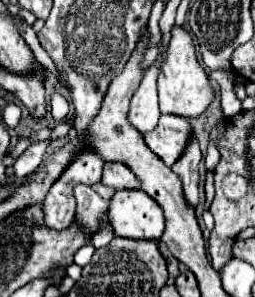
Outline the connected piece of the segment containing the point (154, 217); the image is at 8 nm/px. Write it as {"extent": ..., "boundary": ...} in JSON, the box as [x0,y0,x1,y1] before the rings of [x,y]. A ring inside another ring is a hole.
{"extent":[109,190,165,240],"boundary":[[[141,190],[115,192],[109,220],[113,220],[117,236],[131,240],[161,240],[165,228],[161,208]]]}

